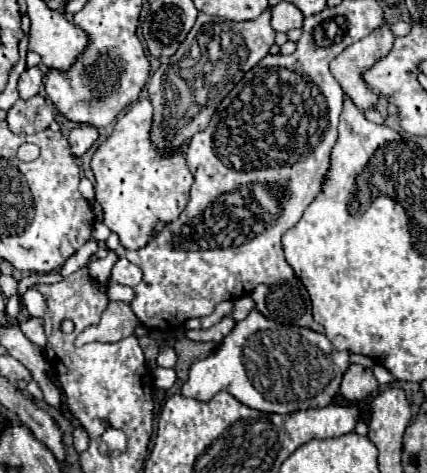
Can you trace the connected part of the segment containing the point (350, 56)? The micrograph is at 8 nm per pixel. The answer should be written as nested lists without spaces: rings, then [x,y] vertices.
[[[389,26],[373,30],[369,36],[345,48],[337,58],[331,62],[331,74],[341,84],[343,92],[357,104],[357,108],[367,110],[375,108],[379,96],[375,96],[367,84],[363,84],[363,72],[375,64],[379,56],[385,56],[393,46],[393,32]]]

